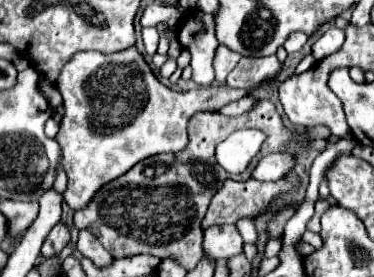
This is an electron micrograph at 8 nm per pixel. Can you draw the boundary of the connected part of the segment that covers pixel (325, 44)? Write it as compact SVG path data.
M337 27L327 29L315 43L313 43L313 53L317 55L317 59L327 57L329 53L335 53L341 45L343 45L343 31Z

